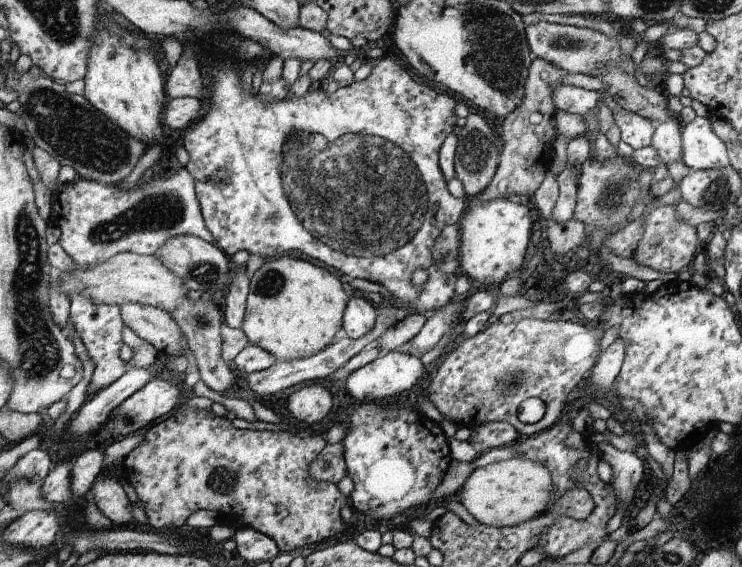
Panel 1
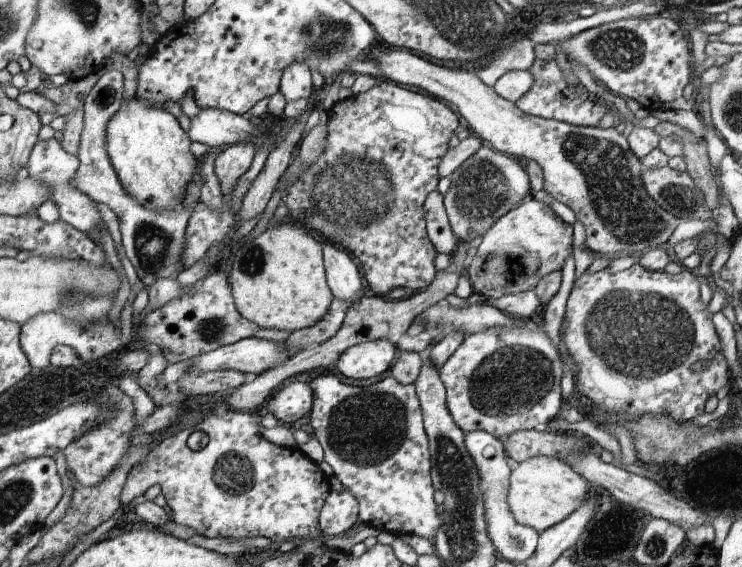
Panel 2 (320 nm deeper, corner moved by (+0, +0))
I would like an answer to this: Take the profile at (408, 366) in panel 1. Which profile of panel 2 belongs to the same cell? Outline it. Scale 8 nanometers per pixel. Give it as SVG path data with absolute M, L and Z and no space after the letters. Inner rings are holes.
M374 339L345 350L336 361L336 368L348 376L368 383L390 373L396 348L389 340Z

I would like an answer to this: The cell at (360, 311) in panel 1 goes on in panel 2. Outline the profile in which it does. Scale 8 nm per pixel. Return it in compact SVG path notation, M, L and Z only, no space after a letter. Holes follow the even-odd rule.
M321 240L324 247L324 258L328 286L334 298L345 300L349 306L364 297L362 276L358 266L342 247L328 240Z

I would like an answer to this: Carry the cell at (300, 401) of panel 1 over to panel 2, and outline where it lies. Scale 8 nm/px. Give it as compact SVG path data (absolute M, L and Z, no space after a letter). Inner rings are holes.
M296 381L284 386L276 394L272 393L267 402L264 412L272 412L279 424L289 426L311 412L314 391L308 383Z

